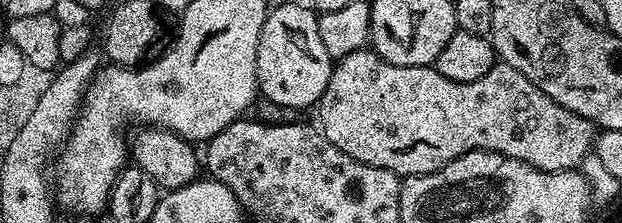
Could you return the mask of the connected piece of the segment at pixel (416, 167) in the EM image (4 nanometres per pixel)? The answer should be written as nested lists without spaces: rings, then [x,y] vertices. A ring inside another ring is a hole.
[[[373,50],[353,52],[333,65],[328,78],[328,86],[316,105],[317,112],[319,120],[317,123],[320,125],[320,131],[323,136],[328,138],[328,142],[332,142],[332,146],[344,150],[344,154],[348,154],[348,158],[356,158],[356,162],[364,162],[368,166],[392,170],[399,178],[423,176],[429,172],[438,172],[448,162],[452,162],[469,152],[499,152],[508,158],[516,158],[528,166],[539,168],[545,172],[568,172],[577,169],[582,161],[591,155],[596,135],[596,126],[591,120],[580,114],[572,114],[572,110],[560,106],[560,102],[552,102],[546,99],[544,90],[540,90],[531,80],[524,78],[524,74],[520,74],[520,70],[516,70],[507,64],[495,63],[494,68],[488,70],[488,74],[484,74],[484,78],[476,78],[476,82],[452,82],[452,78],[444,78],[444,74],[440,74],[432,66],[424,68],[420,66],[396,66],[379,58],[377,52]]]

